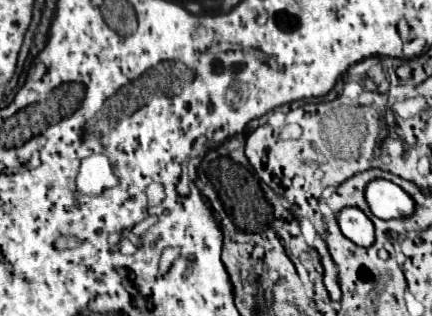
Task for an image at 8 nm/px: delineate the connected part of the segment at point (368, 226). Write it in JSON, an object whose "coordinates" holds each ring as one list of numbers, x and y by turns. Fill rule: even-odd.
{"coordinates":[[347,207,337,215,341,233,351,239,355,245,371,247,375,241,375,227,371,219,357,207]]}

